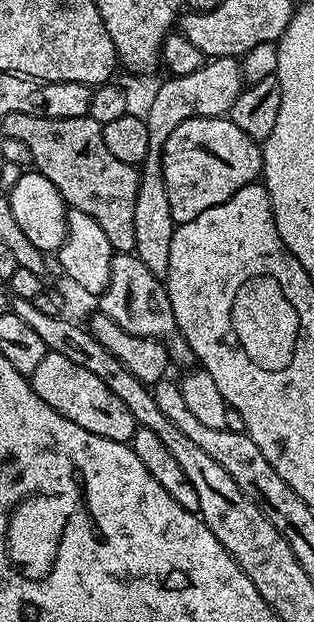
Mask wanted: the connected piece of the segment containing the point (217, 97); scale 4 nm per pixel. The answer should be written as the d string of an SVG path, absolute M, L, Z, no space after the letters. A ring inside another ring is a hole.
M212 58L204 61L197 72L189 72L189 76L168 77L155 90L151 103L147 106L145 121L149 128L149 150L139 170L139 187L137 188L137 204L133 206L133 236L135 248L133 253L161 280L166 279L169 268L169 244L173 244L173 232L176 222L169 209L169 192L165 192L165 176L163 175L163 149L165 140L185 120L196 117L200 113L199 106L211 106L210 117L221 118L230 115L237 96L244 88L243 67L234 58Z

